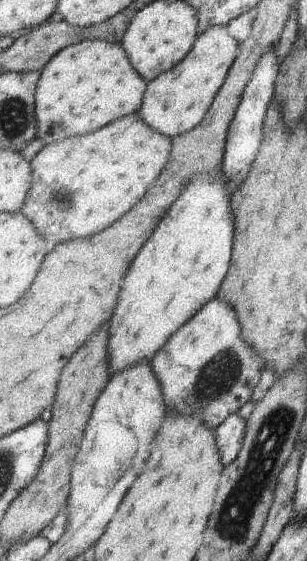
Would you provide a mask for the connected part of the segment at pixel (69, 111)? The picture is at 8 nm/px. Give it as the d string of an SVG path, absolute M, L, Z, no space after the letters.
M89 39L70 45L57 53L41 71L36 91L37 137L49 145L69 139L69 137L87 135L112 124L131 113L137 113L144 104L148 81L133 69L128 54L122 44L111 41Z

